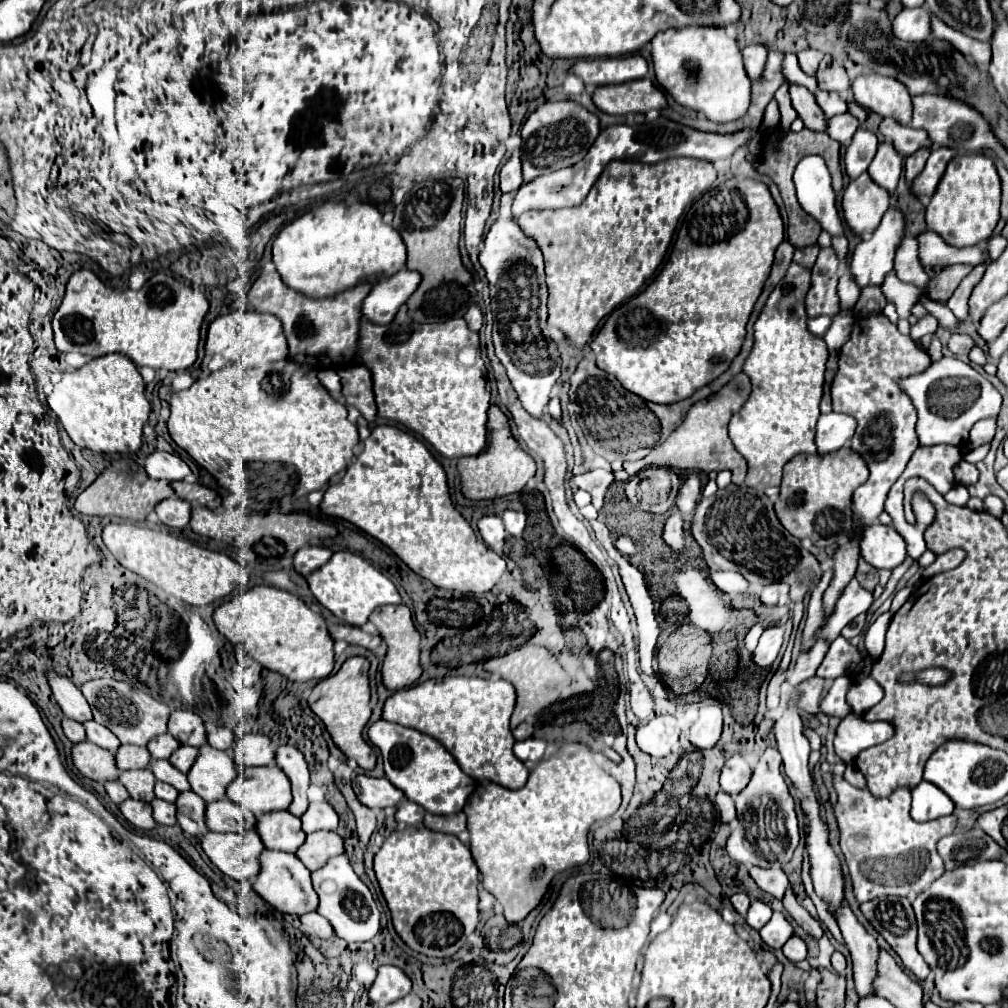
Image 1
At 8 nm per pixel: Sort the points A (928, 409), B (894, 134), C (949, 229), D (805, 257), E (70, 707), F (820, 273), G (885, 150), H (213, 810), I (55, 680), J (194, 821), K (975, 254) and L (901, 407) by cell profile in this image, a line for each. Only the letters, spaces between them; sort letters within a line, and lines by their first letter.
A
B
C
D
E I
F
G
H
J
K
L

